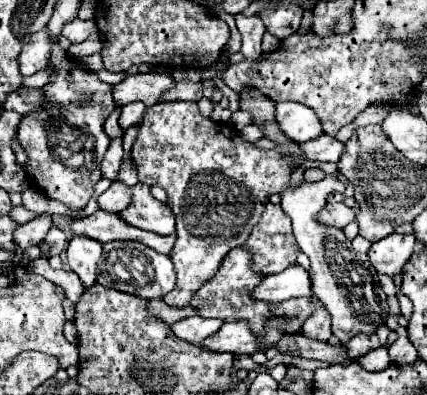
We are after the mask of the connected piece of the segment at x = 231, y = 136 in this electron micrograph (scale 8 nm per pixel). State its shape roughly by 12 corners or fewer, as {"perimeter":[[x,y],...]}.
{"perimeter":[[194,101],[150,107],[132,145],[168,193],[168,305],[188,305],[288,183]]}

